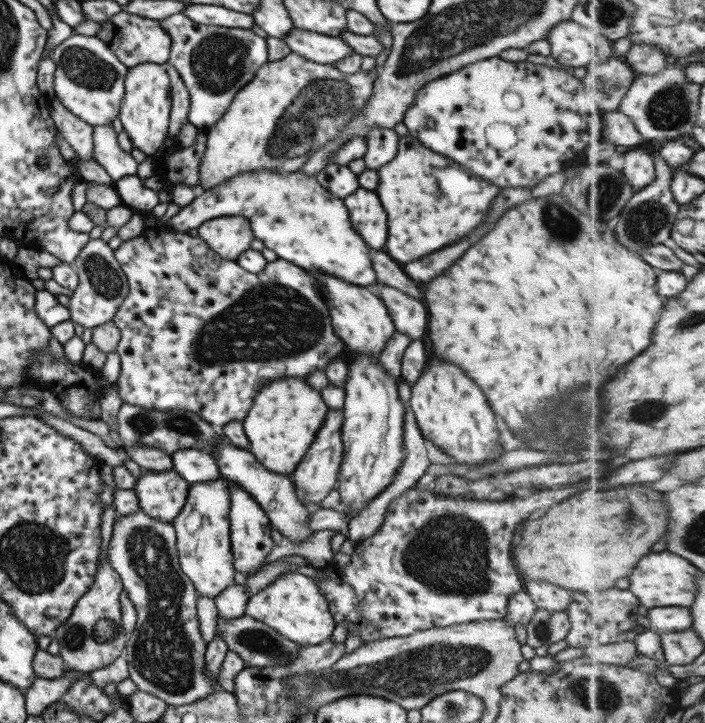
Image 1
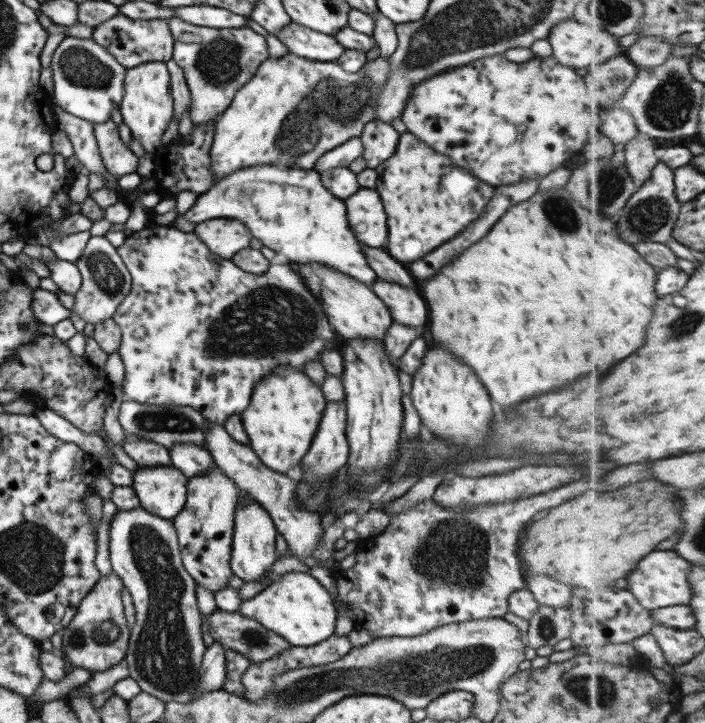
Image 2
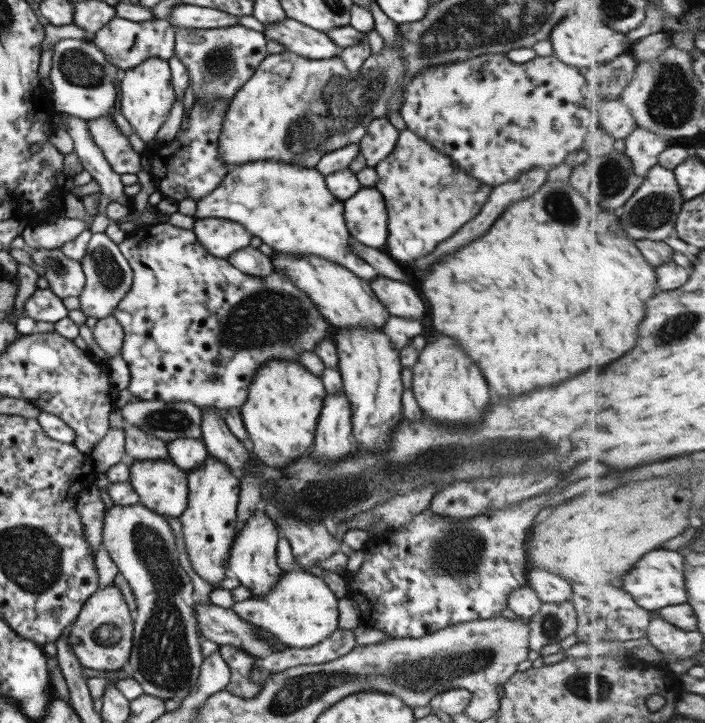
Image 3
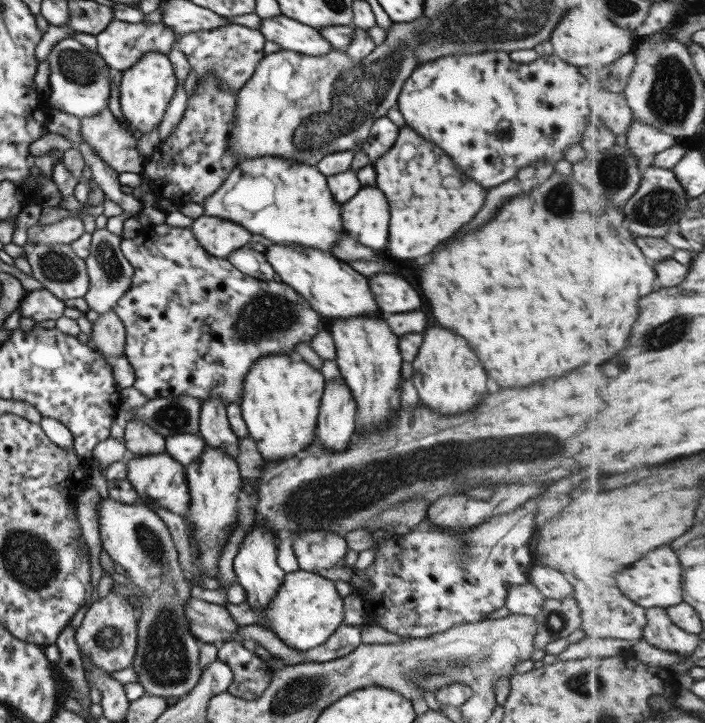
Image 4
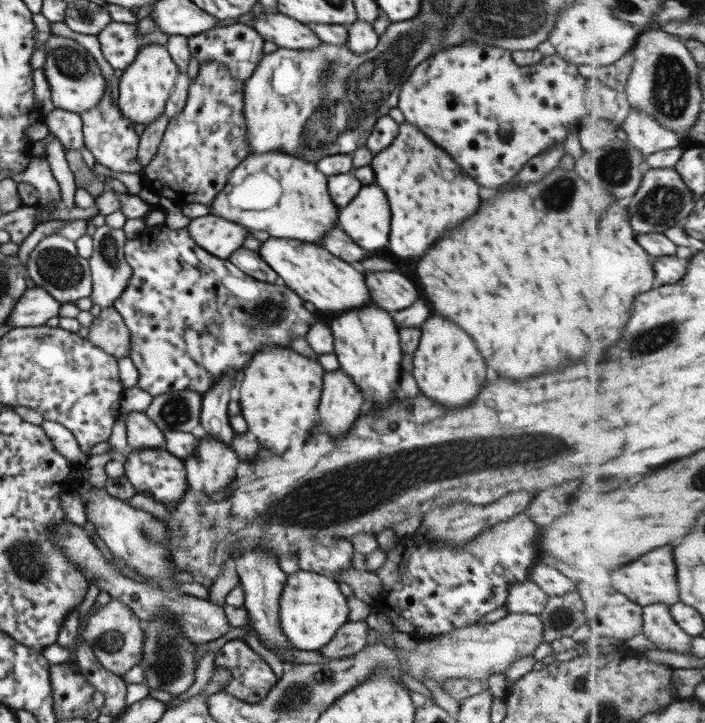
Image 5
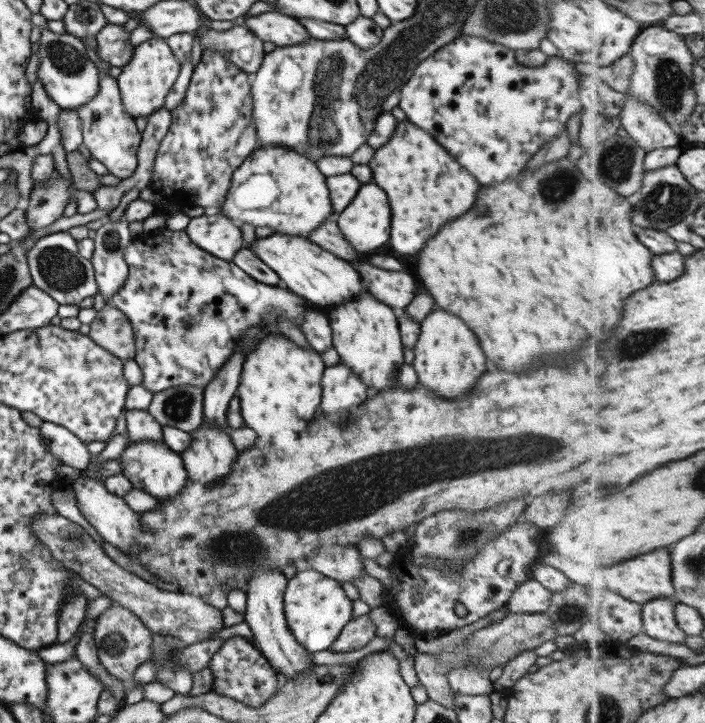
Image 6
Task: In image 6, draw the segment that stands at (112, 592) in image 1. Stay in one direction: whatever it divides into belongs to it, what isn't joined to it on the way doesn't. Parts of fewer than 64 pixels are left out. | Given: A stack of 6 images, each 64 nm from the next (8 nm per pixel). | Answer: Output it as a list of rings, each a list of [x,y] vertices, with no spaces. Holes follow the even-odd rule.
[[[114,603],[96,619],[93,625],[93,642],[96,644],[97,656],[102,668],[109,675],[123,682],[132,681],[133,672],[141,663],[148,661],[151,655],[151,632],[137,619],[137,616]]]

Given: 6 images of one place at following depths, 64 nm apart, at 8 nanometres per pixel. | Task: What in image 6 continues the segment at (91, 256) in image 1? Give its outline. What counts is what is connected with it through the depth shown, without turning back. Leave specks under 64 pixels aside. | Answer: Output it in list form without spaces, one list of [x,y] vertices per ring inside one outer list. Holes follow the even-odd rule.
[[[123,218],[116,222],[104,222],[96,228],[95,237],[93,240],[93,252],[90,263],[93,268],[93,278],[95,278],[95,286],[97,286],[97,292],[101,292],[103,296],[103,302],[109,304],[109,298],[123,286],[125,278],[127,278],[127,272],[129,268],[124,261],[124,250],[129,243],[133,240],[129,236],[128,223]]]

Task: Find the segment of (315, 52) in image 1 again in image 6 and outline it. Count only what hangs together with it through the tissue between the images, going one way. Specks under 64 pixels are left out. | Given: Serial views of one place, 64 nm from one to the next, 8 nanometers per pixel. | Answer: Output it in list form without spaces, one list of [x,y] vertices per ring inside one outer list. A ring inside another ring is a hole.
[[[277,10],[249,15],[242,24],[261,42],[273,42],[277,47],[295,46],[311,37],[299,21]]]

